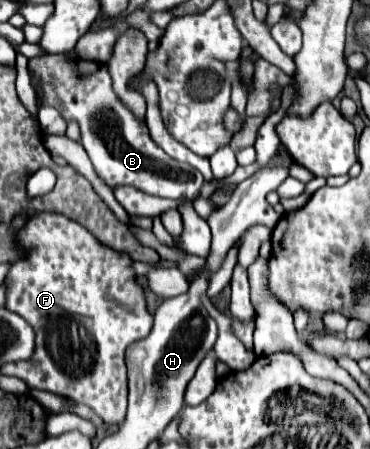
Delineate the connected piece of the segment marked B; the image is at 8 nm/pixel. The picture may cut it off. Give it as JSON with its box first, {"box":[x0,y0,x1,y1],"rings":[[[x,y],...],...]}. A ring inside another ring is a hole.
{"box":[28,54,204,200],"rings":[[[54,54],[32,58],[28,62],[32,76],[42,82],[42,106],[54,106],[66,122],[78,120],[82,130],[82,146],[88,152],[98,176],[110,186],[134,186],[146,194],[162,198],[196,200],[204,184],[204,176],[190,164],[178,164],[162,152],[142,124],[118,100],[106,64],[78,60],[72,54]]]}

